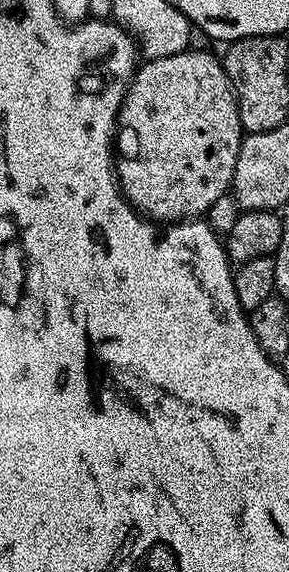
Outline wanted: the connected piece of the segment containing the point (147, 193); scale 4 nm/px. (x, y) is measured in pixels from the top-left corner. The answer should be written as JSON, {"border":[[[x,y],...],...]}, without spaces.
{"border":[[[188,48],[182,54],[144,61],[136,69],[135,78],[127,87],[127,95],[119,110],[113,139],[117,151],[117,181],[123,197],[144,218],[159,224],[198,219],[206,215],[218,197],[232,189],[237,156],[245,137],[235,91],[223,71],[222,61],[195,49]]]}

